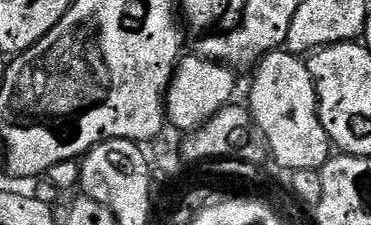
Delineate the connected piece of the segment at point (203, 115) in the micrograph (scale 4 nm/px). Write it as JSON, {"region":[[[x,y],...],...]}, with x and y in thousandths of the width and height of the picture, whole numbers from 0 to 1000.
{"region":[[[534,236],[515,240],[499,240],[474,267],[472,302],[453,360],[439,462],[450,542],[461,560],[466,547],[480,578],[496,582],[493,591],[526,582],[553,529],[580,511],[604,471],[623,462],[628,453],[625,418],[636,404],[639,320],[628,302],[598,280],[582,280],[571,262],[547,262]]]}

